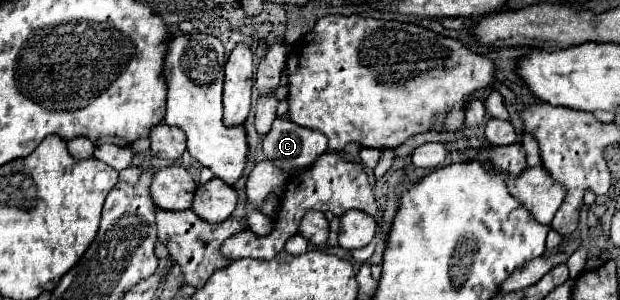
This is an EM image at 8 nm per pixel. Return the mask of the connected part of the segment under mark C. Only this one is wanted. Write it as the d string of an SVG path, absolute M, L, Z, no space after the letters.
M275 118L271 130L263 136L263 154L283 172L299 166L311 166L327 150L327 138L321 132L301 128L291 120Z

